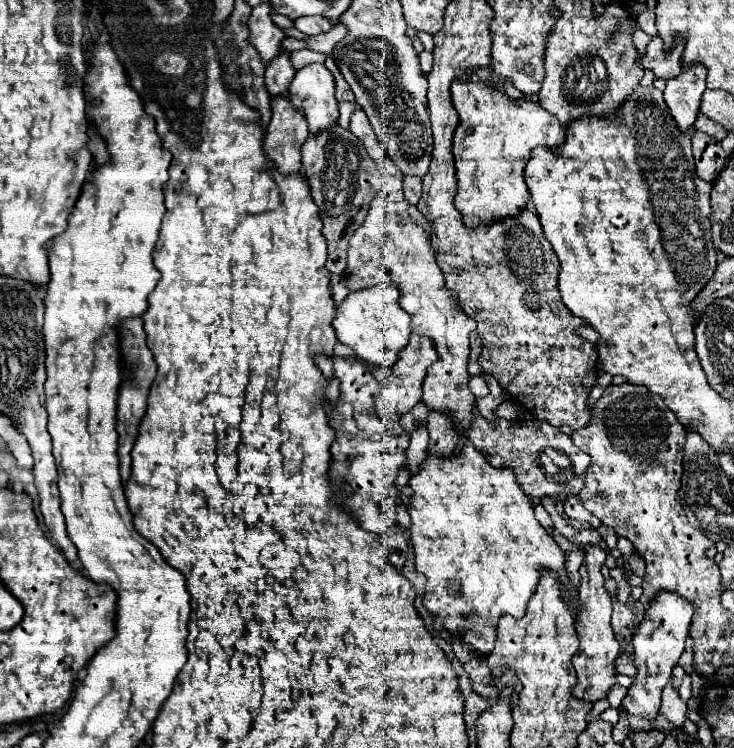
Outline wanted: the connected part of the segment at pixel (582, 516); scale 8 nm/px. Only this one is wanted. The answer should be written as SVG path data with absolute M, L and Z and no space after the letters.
M573 495L573 497L567 497L567 501L565 501L565 513L569 513L569 517L571 519L579 519L579 521L587 521L593 529L599 529L599 521L581 505L581 501L579 501L579 497L577 495Z

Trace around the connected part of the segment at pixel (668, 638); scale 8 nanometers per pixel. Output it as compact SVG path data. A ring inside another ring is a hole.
M661 593L661 597L653 597L653 605L645 611L643 621L637 627L637 633L633 633L633 645L635 645L635 685L629 687L627 697L623 699L623 709L633 715L641 715L647 719L655 719L659 705L661 705L661 689L671 681L671 671L677 665L683 649L685 649L685 637L689 635L693 617L693 605L685 601L685 597L677 597L677 593Z

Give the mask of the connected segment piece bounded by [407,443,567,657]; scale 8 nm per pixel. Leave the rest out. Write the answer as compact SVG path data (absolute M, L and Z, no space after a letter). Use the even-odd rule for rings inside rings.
M465 443L453 457L425 457L417 473L411 475L413 489L411 515L411 545L415 551L417 571L427 575L423 605L443 623L443 627L459 635L477 655L487 657L493 651L497 621L503 613L517 619L525 615L527 601L537 589L543 569L553 569L561 575L565 585L565 557L549 533L533 515L533 503L517 485L511 469L497 469L489 465L487 453L481 453L471 443Z

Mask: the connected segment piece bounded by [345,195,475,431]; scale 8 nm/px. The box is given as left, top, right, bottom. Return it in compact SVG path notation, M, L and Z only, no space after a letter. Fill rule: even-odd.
M377 195L371 203L365 223L355 231L349 241L349 289L365 289L379 283L395 281L401 289L401 307L413 317L415 333L423 333L433 339L439 353L437 363L427 369L423 381L423 403L431 409L449 411L455 423L467 431L471 423L473 393L469 389L469 333L475 331L475 321L461 311L457 295L447 289L443 271L435 261L429 233L419 227L407 213L409 203L401 195Z

